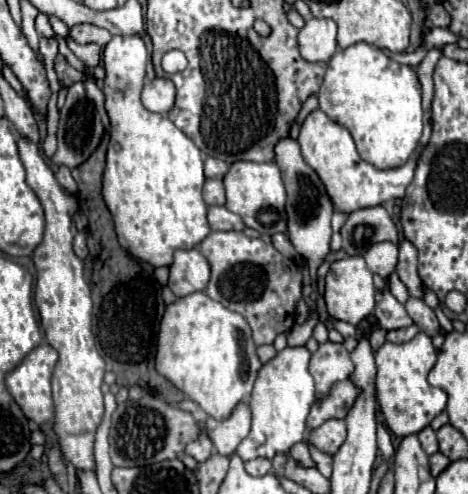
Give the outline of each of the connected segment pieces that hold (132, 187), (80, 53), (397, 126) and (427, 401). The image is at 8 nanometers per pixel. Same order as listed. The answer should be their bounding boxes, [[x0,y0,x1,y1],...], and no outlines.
[[104,35,210,267],[66,37,100,67],[316,43,422,169],[376,333,448,437]]

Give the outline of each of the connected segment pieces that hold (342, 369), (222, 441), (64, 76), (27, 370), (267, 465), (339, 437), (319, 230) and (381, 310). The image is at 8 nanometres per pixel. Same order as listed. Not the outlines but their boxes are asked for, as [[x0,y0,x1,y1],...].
[[310,343,354,399],[206,403,250,455],[54,55,82,87],[6,345,58,425],[244,459,272,477],[306,419,346,455],[276,139,334,294],[374,289,412,331]]

